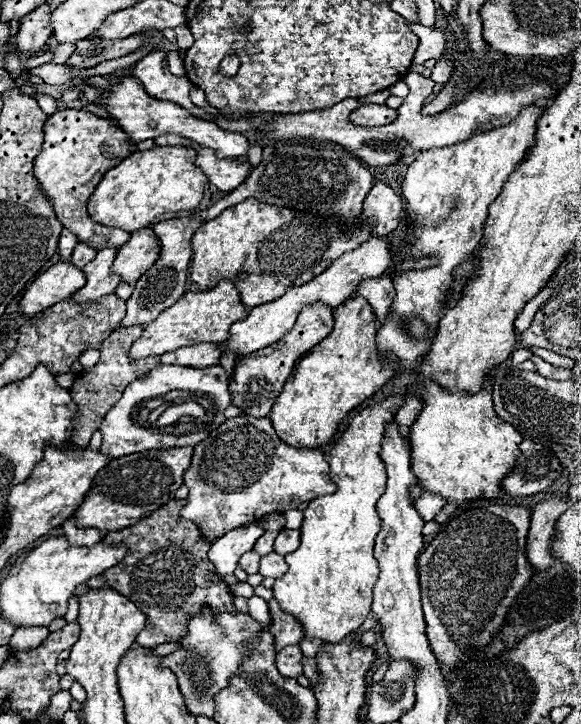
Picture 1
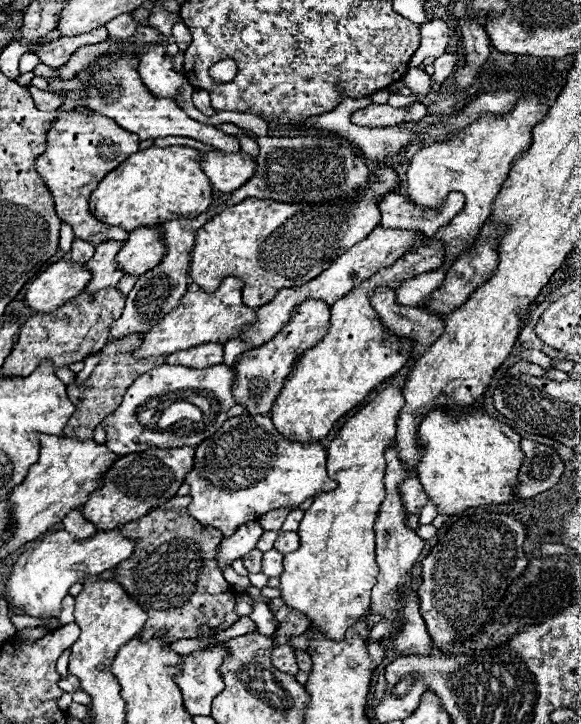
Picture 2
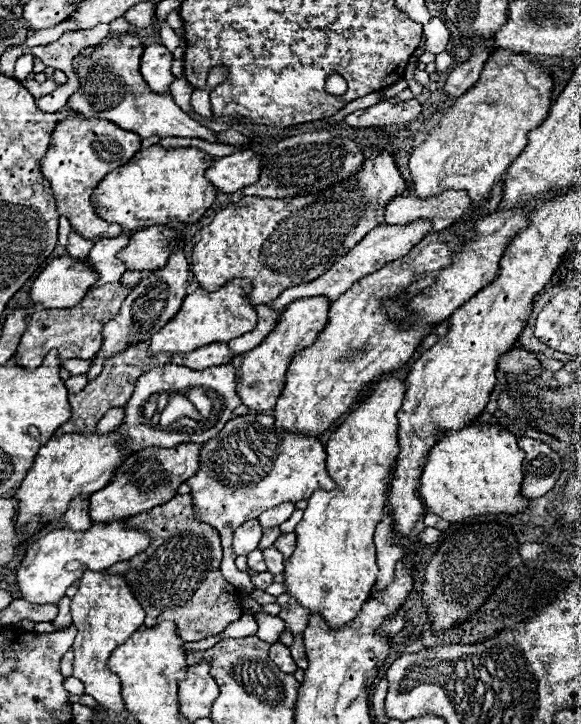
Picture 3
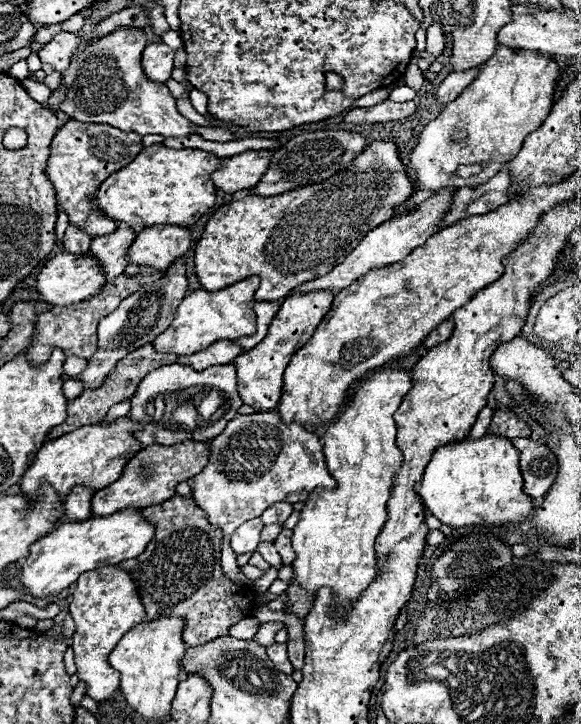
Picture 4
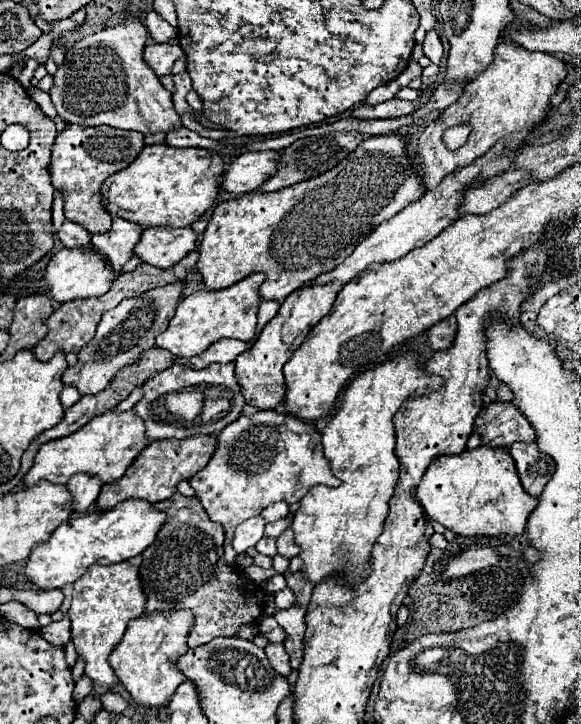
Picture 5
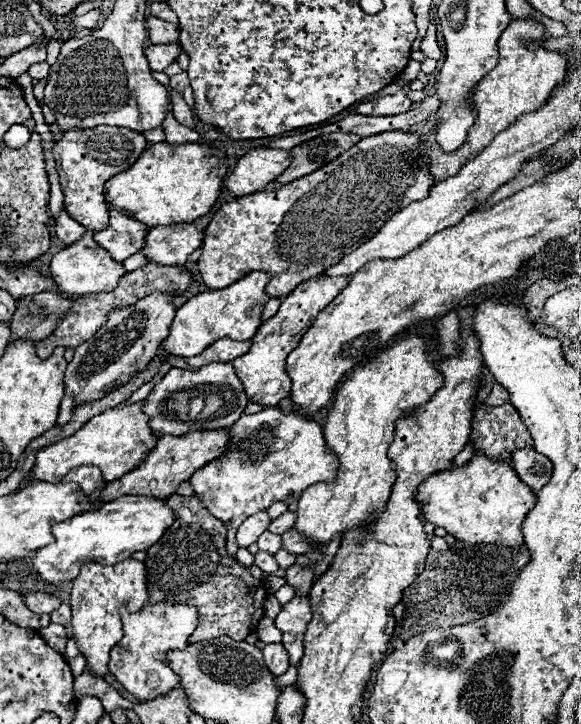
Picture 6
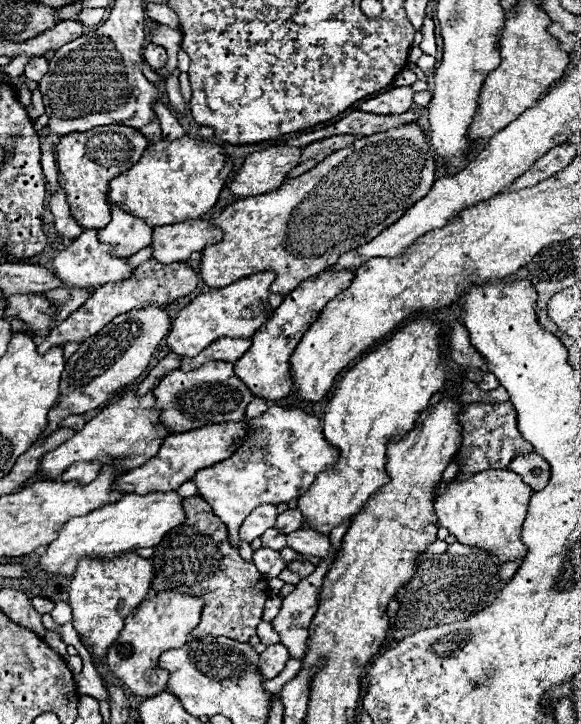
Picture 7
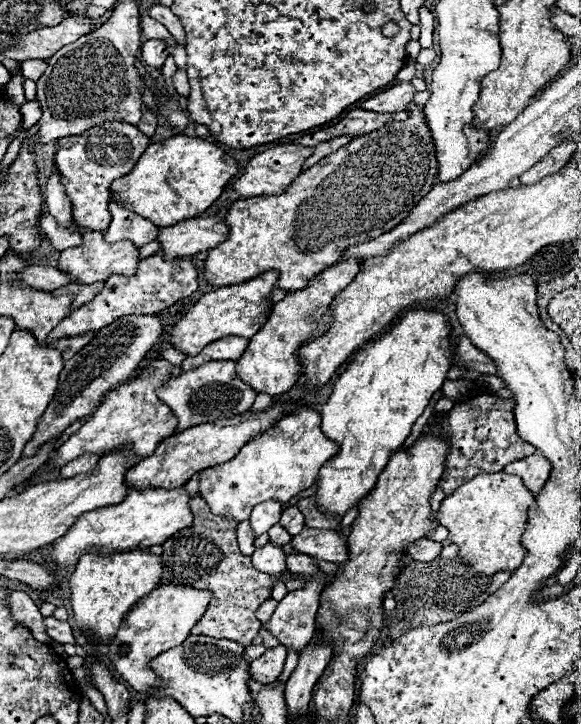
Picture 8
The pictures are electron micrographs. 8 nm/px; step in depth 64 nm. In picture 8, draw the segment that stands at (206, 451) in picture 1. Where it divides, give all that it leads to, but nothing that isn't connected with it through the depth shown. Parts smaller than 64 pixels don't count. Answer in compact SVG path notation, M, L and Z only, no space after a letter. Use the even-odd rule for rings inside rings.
M302 408L278 420L268 432L250 440L236 458L200 472L200 496L208 502L214 514L232 516L236 520L248 520L250 512L262 500L277 497L288 502L292 496L310 488L320 468L338 452L338 444L328 440L320 430L320 414L316 410ZM214 484L224 484L214 492Z

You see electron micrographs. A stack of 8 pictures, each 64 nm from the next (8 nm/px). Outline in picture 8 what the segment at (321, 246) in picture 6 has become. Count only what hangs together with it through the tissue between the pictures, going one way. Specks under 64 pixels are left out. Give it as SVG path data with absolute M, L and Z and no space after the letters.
M412 102L406 106L408 118L402 122L386 124L380 130L368 132L342 146L338 152L326 156L312 168L308 168L290 188L280 196L258 196L248 200L236 200L226 214L230 226L228 240L208 250L206 278L214 286L230 286L256 278L262 272L278 270L280 288L292 292L294 288L306 288L310 280L336 264L346 248L388 232L396 224L402 224L412 208L432 190L438 172L436 148L430 126L424 118L424 106Z

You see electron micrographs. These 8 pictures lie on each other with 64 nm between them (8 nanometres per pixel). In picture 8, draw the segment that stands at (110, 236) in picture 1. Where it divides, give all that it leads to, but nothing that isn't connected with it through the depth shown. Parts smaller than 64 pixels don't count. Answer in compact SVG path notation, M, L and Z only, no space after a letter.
M102 122L80 136L66 136L56 144L56 168L72 202L72 216L86 230L104 230L110 224L108 202L112 198L110 184L126 176L148 148L150 140L132 124Z

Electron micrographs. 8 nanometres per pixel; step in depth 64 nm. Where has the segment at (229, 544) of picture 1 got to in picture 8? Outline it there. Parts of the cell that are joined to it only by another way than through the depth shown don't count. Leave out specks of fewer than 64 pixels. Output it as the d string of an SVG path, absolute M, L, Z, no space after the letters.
M266 500L266 502L258 504L258 506L254 506L252 516L250 516L252 532L256 536L268 532L274 524L278 524L282 512L284 512L284 508L282 508L282 502L278 502L278 500Z

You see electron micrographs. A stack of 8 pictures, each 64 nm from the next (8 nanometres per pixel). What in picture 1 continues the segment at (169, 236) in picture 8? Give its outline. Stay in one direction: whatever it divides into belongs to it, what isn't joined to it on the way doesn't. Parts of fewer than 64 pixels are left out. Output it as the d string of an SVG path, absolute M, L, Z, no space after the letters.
M140 228L130 234L130 240L118 248L112 270L122 276L122 282L136 284L138 276L150 270L150 264L158 260L160 242L150 228Z

